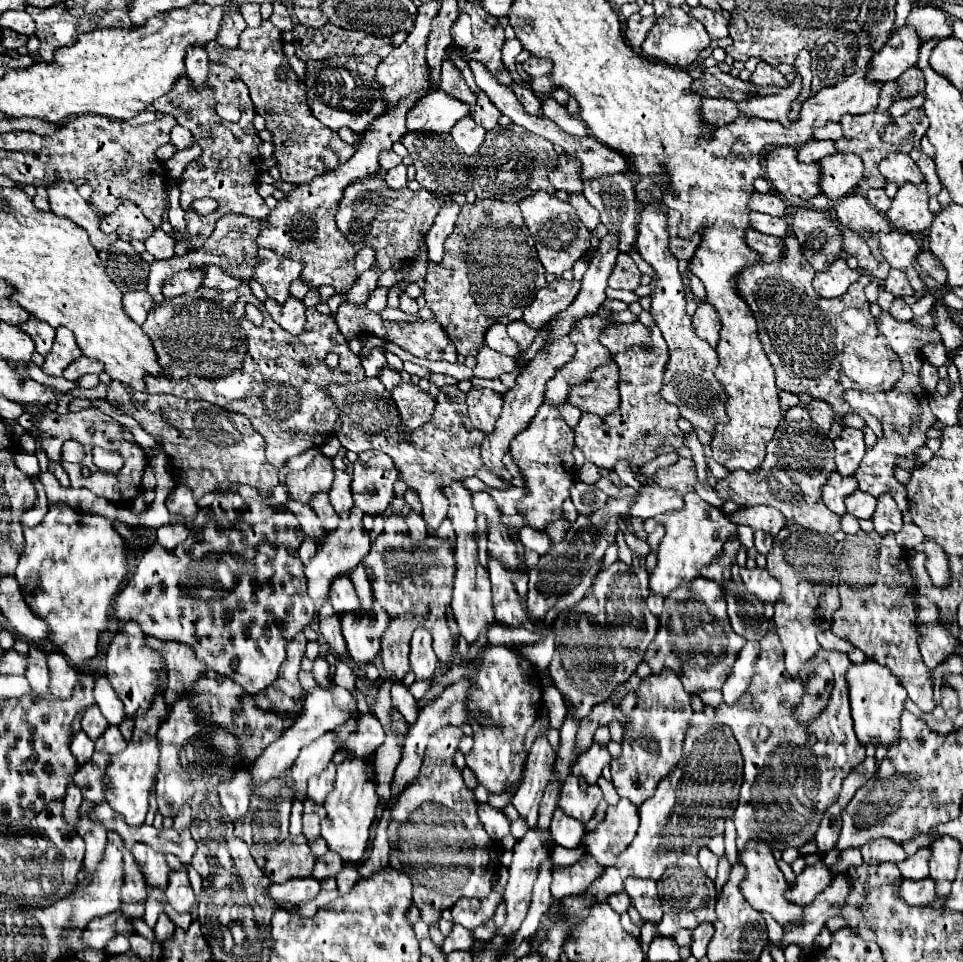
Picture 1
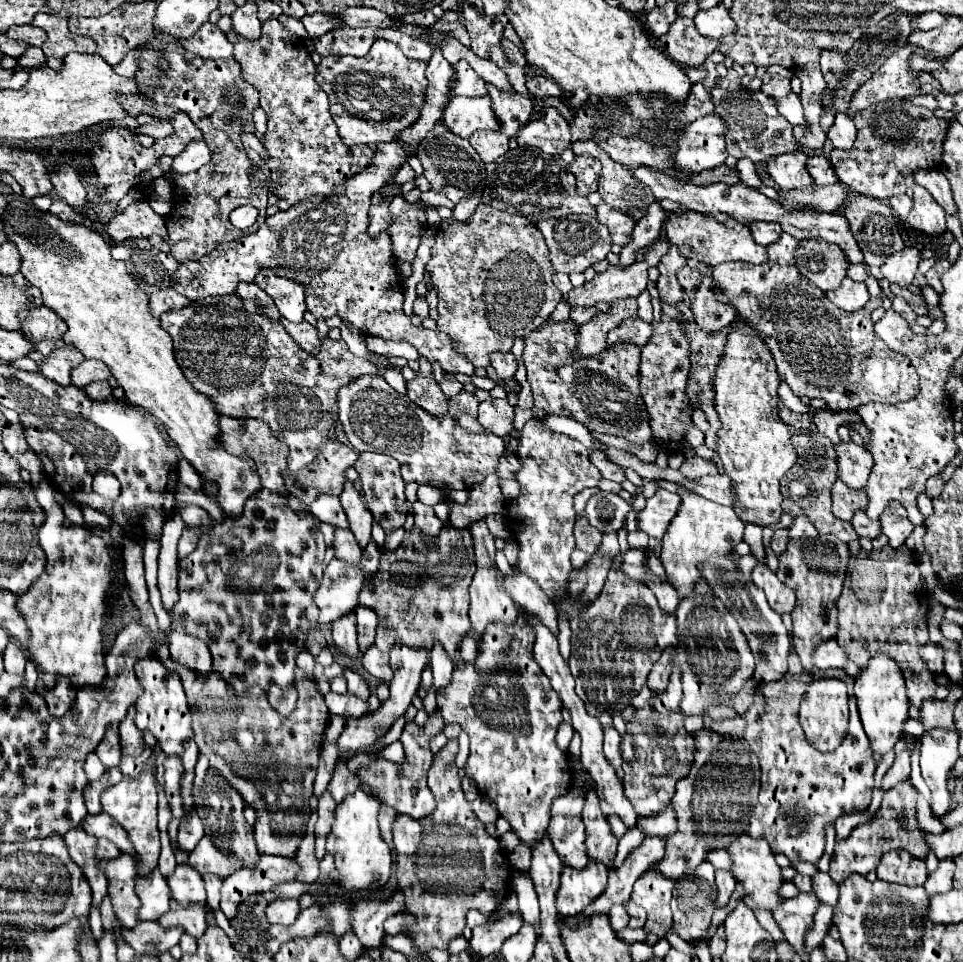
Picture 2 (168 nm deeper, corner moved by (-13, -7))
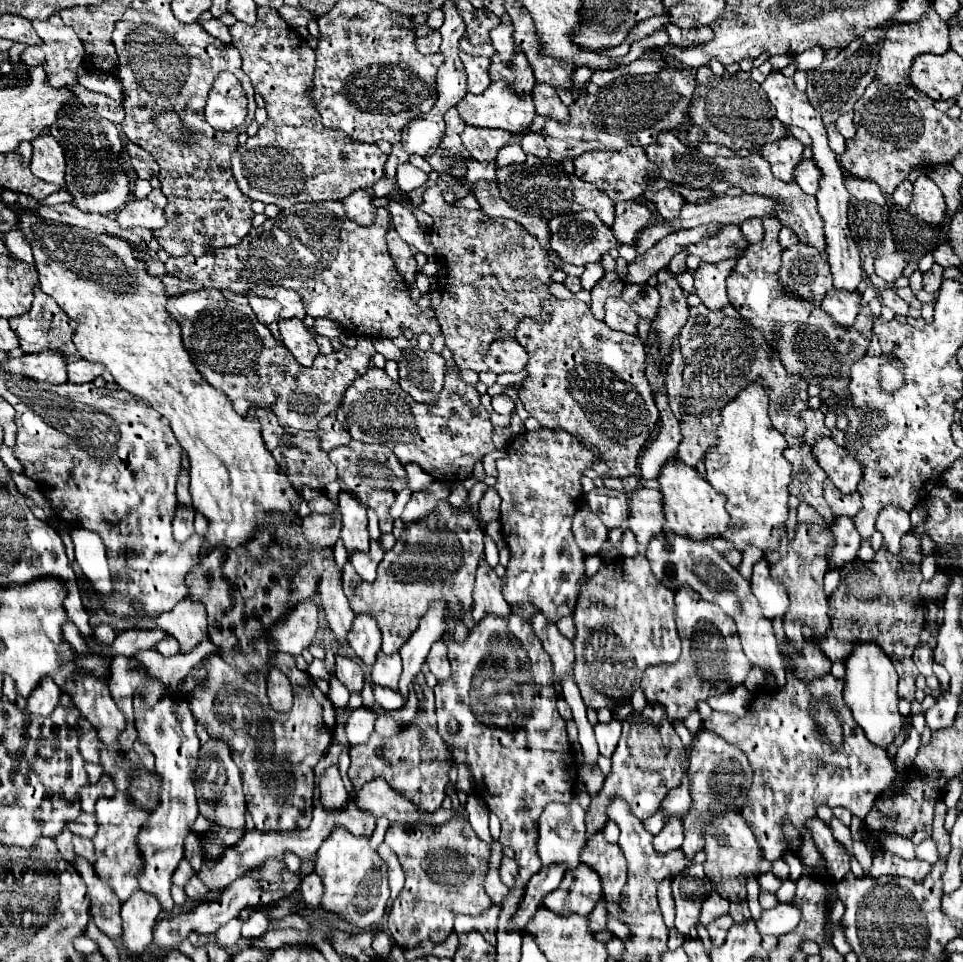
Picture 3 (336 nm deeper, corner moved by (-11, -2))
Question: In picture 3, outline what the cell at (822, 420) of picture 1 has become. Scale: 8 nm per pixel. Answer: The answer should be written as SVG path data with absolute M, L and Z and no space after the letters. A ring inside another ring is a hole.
M805 409L801 415L805 423L805 433L803 433L803 443L813 445L819 437L831 437L831 431L823 423L823 413L819 409Z

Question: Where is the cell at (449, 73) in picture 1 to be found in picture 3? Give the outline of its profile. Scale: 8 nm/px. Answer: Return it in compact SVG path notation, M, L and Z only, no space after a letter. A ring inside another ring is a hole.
M459 53L461 61L465 63L467 69L467 79L469 79L469 91L471 93L483 93L489 85L491 85L491 77L489 77L489 65L491 59L487 57L473 57L467 53Z

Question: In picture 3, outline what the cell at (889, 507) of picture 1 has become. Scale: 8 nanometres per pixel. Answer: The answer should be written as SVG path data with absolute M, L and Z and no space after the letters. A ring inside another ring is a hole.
M883 507L883 511L877 517L877 531L883 533L885 537L885 547L891 553L899 553L899 541L901 537L911 529L911 521L909 521L909 513L899 509L899 507Z

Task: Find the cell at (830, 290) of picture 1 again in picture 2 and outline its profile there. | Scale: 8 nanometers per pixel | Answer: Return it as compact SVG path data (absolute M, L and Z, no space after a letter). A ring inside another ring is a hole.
M847 276L837 290L827 292L827 298L829 298L835 306L839 306L841 310L855 312L855 310L859 310L859 308L865 306L865 302L869 300L869 292L867 292L865 282L855 282L855 280L851 280L851 278Z

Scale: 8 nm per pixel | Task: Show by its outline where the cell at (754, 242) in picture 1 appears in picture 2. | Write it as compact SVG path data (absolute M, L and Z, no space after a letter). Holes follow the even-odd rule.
M689 210L689 214L669 214L667 222L665 222L665 230L667 230L667 238L669 242L677 244L681 248L681 254L685 258L709 264L709 266L717 266L721 262L733 262L733 260L743 260L749 264L763 264L765 262L765 246L755 244L749 226L739 224L735 220L727 220L727 222L717 222L713 218L701 216L693 210Z

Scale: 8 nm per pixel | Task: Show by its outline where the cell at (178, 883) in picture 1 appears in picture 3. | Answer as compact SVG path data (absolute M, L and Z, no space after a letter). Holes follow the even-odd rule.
M181 861L179 867L177 867L177 871L173 873L173 883L179 885L179 887L185 887L187 881L189 881L193 875L195 875L195 871L191 869L189 861Z

